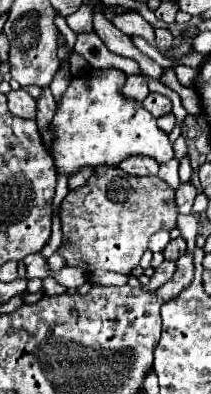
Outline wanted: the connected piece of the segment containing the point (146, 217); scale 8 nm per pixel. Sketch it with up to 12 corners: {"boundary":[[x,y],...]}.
{"boundary":[[109,166],[61,202],[67,266],[131,274],[175,190]]}

